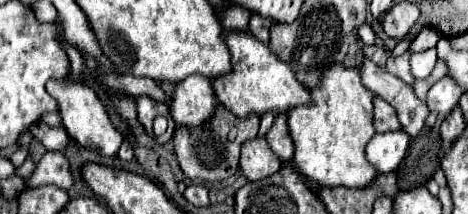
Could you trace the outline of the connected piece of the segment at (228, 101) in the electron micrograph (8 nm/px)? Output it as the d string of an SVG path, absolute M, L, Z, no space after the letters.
M227 33L225 43L231 51L233 73L229 73L229 77L221 77L221 81L213 81L213 89L221 105L233 115L239 119L245 119L251 113L261 117L269 111L277 113L299 105L311 105L309 89L297 81L291 67L273 55L265 43L257 41L251 33Z

